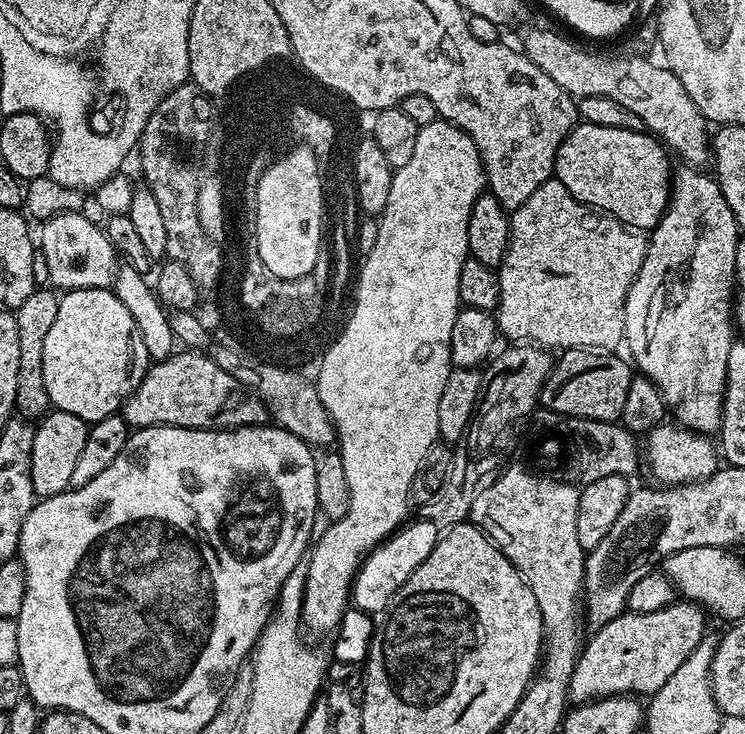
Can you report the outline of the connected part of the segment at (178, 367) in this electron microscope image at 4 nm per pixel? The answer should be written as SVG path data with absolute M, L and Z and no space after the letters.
M180 350L165 360L157 360L148 369L142 382L132 391L122 409L129 429L157 428L248 428L251 424L263 424L269 419L269 408L255 392L244 387L215 364L211 355L203 351Z

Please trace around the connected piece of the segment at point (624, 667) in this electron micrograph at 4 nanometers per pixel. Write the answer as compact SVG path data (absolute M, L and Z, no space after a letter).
M673 602L650 614L625 611L618 618L606 622L591 633L592 637L587 637L586 643L580 649L580 657L576 660L568 687L569 701L578 705L586 704L589 700L601 700L603 696L635 694L640 698L651 697L653 692L657 692L666 683L666 678L670 678L670 674L674 674L674 670L678 670L678 666L682 666L686 658L690 658L690 650L694 650L694 646L698 646L705 639L704 616L706 617L705 609L699 604Z

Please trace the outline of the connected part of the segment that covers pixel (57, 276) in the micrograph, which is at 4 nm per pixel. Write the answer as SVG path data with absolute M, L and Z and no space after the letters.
M81 211L58 213L41 225L42 232L38 234L38 248L43 265L46 264L49 283L64 292L110 288L120 265L118 254L103 229L84 215Z

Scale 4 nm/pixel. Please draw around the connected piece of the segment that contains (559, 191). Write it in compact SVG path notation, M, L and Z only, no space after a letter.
M553 178L542 182L542 186L538 186L538 190L534 190L534 194L530 194L530 198L526 198L526 202L522 202L522 206L518 206L510 216L508 249L504 255L504 261L501 262L498 269L500 277L500 301L494 315L499 335L501 337L509 336L512 339L509 341L512 342L535 344L549 350L567 350L569 348L591 348L593 350L619 349L616 347L619 344L621 347L624 340L624 303L626 302L626 294L630 290L638 270L642 270L642 262L648 253L648 242L649 237L643 231L629 228L628 225L621 224L619 220L615 220L613 216L609 216L575 200L570 194L570 190L566 190L566 186L562 186L560 180Z

